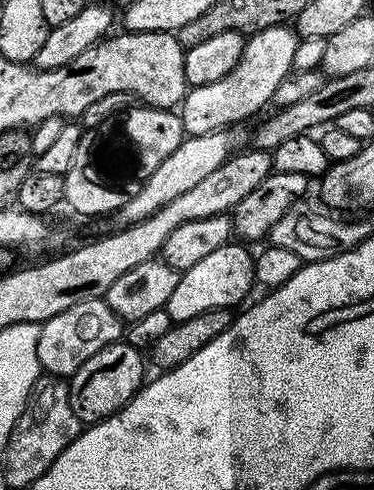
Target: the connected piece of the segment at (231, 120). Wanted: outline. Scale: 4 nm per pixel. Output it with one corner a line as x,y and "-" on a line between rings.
290,26
260,27
247,39
245,53
231,73
213,81
213,85
201,85
188,90
181,104
183,129
187,135
204,135
214,131
234,128
235,123
255,115
263,106
271,103
277,85
293,71
293,53
297,53
300,36

